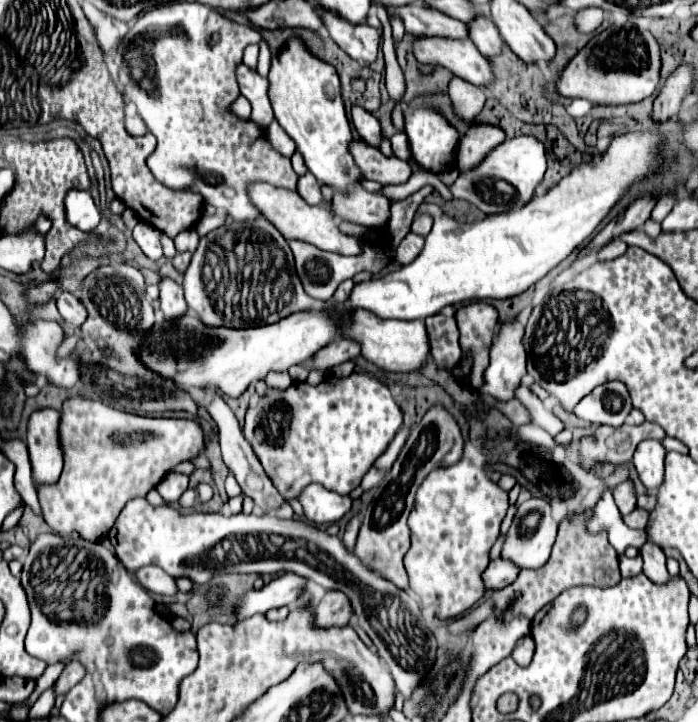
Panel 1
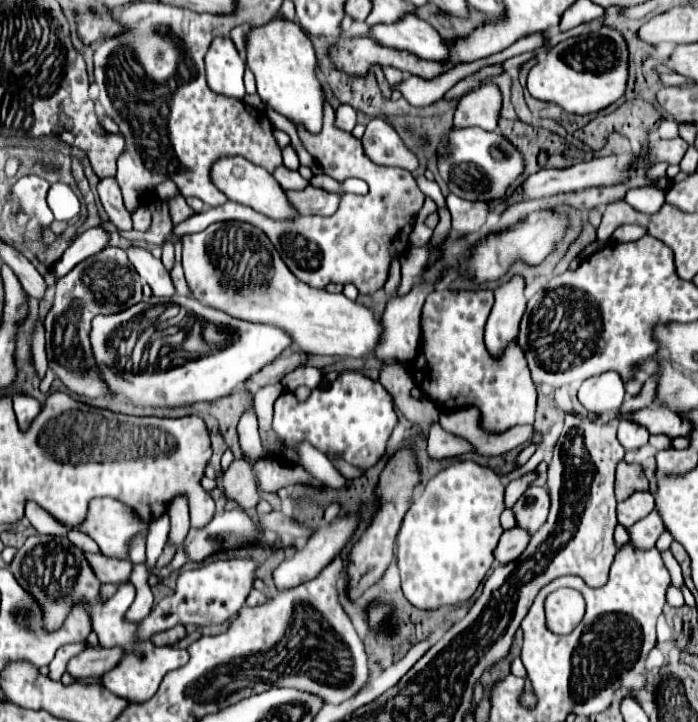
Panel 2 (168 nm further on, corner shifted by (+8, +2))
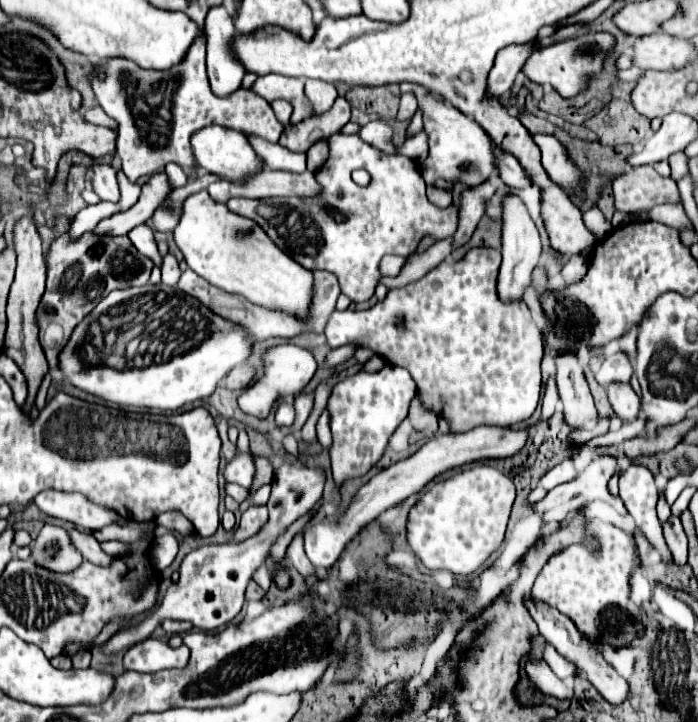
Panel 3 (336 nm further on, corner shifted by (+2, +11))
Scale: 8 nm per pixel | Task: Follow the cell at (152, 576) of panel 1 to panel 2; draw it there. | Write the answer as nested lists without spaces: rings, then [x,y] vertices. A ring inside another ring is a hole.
[[[84,553],[84,557],[90,563],[98,581],[102,583],[124,583],[130,577],[132,563],[128,559],[110,559],[110,557],[104,557],[102,553],[98,555]]]

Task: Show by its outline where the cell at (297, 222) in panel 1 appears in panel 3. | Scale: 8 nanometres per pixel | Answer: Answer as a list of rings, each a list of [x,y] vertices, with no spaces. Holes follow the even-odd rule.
[[[224,126],[202,128],[200,132],[196,132],[192,136],[192,150],[194,150],[196,162],[200,164],[200,168],[204,168],[224,180],[230,180],[234,184],[244,184],[250,176],[262,172],[262,168],[264,168],[264,162],[254,152],[248,138],[242,132],[236,132],[232,128],[224,128]]]

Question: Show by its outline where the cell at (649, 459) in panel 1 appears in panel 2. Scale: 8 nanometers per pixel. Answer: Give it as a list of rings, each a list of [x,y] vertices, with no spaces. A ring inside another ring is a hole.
[[[622,419],[618,423],[618,441],[622,443],[622,447],[626,447],[626,451],[630,449],[640,449],[640,447],[646,447],[648,445],[648,429],[634,423],[634,421],[628,421],[628,419]]]

